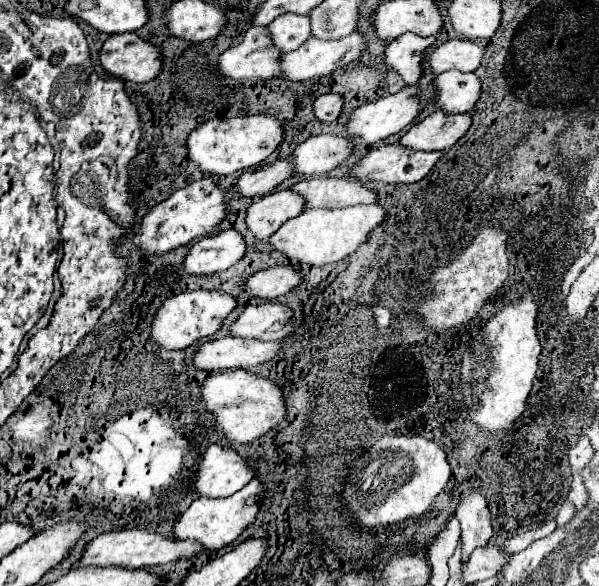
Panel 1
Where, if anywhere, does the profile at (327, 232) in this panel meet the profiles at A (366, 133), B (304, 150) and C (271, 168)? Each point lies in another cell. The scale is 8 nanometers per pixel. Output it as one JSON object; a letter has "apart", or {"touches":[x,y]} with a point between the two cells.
{"A":"apart","B":"apart","C":"apart"}

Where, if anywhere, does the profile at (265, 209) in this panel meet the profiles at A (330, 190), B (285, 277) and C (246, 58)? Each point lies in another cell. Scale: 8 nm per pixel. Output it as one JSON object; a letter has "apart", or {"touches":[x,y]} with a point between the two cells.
{"A":{"touches":[299,195]},"B":"apart","C":"apart"}

